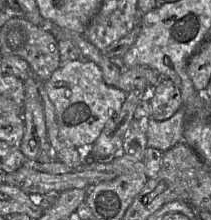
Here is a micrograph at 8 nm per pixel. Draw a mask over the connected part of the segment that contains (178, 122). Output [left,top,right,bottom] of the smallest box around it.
[147,106,187,152]

